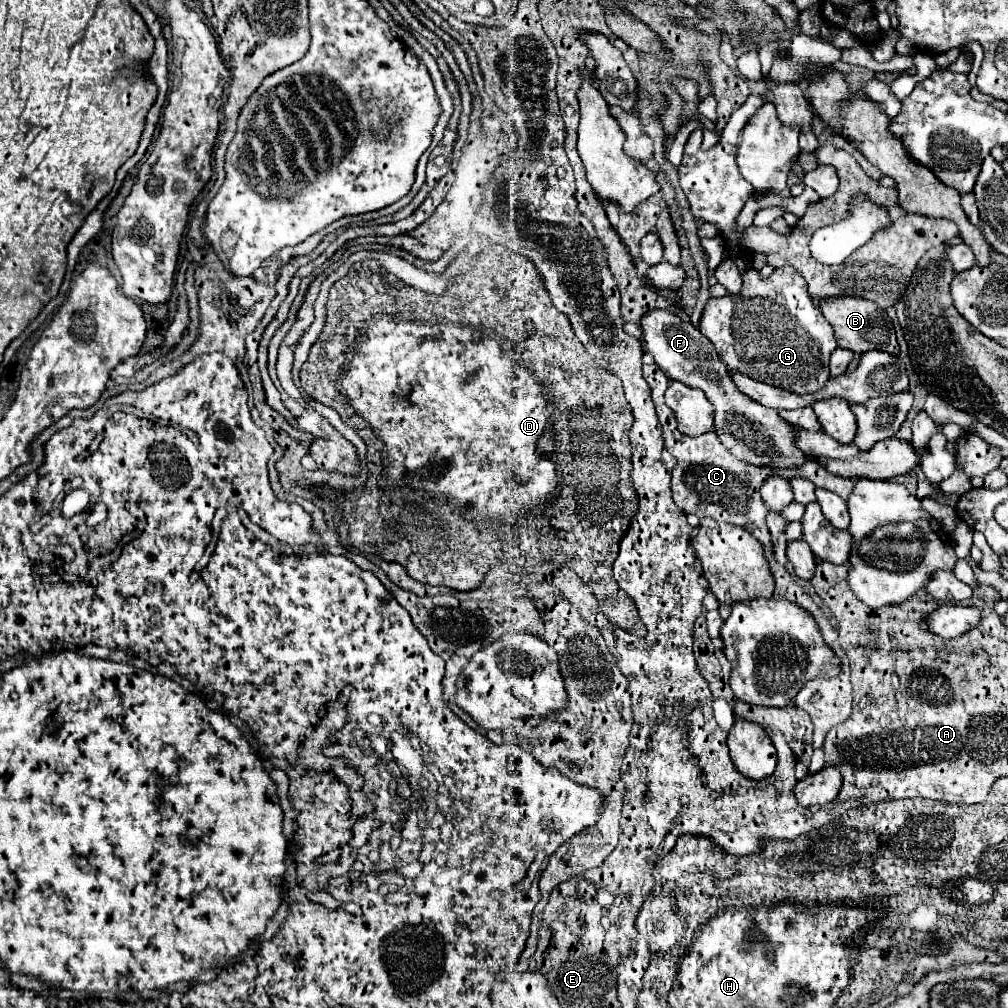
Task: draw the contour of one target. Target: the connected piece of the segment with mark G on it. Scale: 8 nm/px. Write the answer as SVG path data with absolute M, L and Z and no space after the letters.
M783 266L765 280L755 268L745 268L741 278L743 286L739 294L709 298L699 320L699 330L715 344L721 360L735 372L741 372L757 382L767 382L771 386L787 388L799 394L815 392L815 388L821 388L823 380L829 378L829 356L837 348L837 340L831 324L827 324L819 308L809 298L803 277L792 266Z

